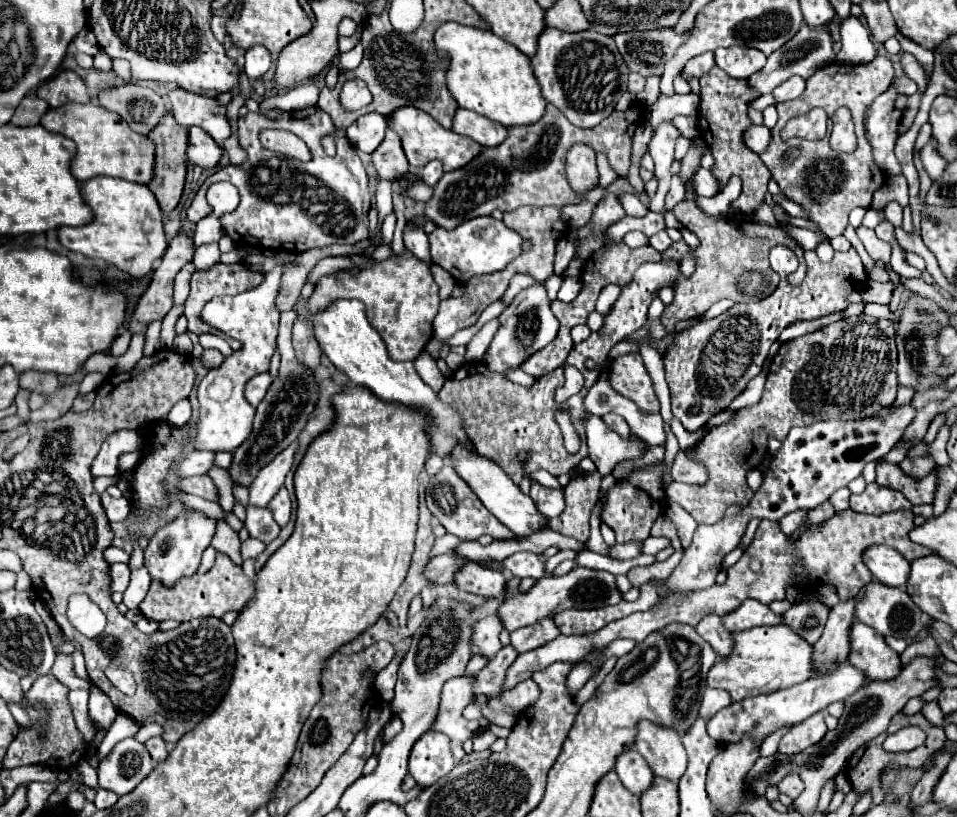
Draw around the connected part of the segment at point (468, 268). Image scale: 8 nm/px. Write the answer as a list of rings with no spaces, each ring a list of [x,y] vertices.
[[[474,217],[450,231],[440,227],[440,267],[460,283],[466,283],[474,275],[502,271],[512,259],[520,255],[520,243],[522,237],[494,217]]]

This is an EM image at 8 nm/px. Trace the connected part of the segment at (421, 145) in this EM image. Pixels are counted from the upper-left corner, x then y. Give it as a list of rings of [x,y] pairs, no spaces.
[[[398,107],[394,115],[390,115],[388,127],[398,133],[404,153],[410,161],[410,167],[424,167],[432,159],[440,159],[444,163],[444,171],[454,171],[464,167],[472,157],[476,157],[482,151],[480,143],[474,143],[474,139],[466,139],[464,135],[458,135],[450,129],[444,129],[438,121],[434,121],[424,111],[418,111],[416,107]]]

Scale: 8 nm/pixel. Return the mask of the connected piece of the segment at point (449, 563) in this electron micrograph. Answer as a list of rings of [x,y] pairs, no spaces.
[[[438,555],[426,563],[424,577],[434,585],[453,584],[456,569],[458,569],[458,559],[452,559],[450,555]]]

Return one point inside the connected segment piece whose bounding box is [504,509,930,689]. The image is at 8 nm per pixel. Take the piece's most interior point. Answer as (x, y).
(831, 552)

